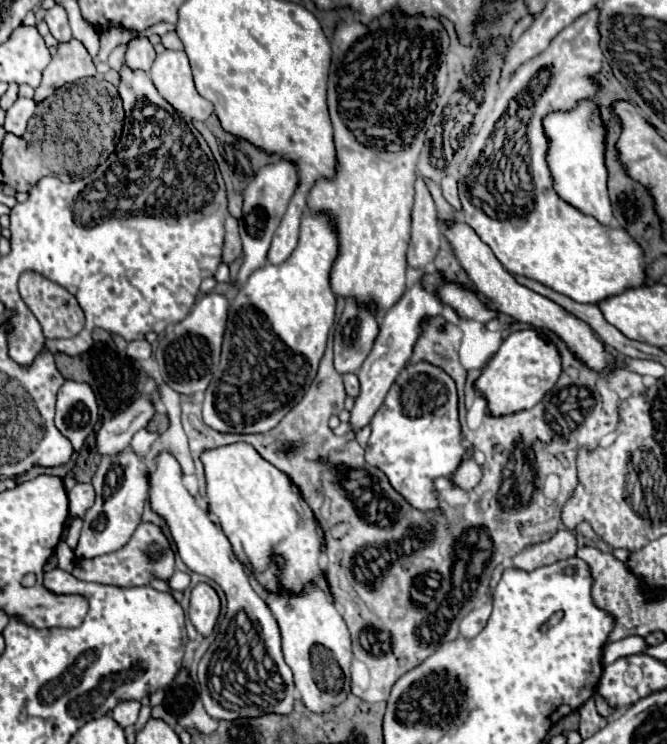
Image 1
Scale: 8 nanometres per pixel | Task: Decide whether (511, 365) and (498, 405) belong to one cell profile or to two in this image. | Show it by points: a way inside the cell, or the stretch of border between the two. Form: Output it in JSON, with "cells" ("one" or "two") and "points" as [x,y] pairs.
{"cells":"one","points":[[508,382],[500,392]]}

